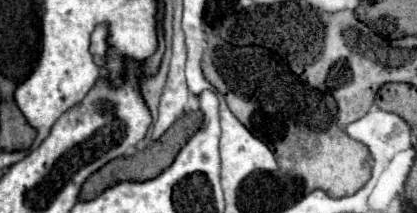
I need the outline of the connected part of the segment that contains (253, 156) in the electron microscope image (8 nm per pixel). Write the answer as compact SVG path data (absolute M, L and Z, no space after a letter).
M220 115L221 185L226 175L226 193L238 191L240 183L254 171L274 171L278 165L264 141L254 137L234 115Z

